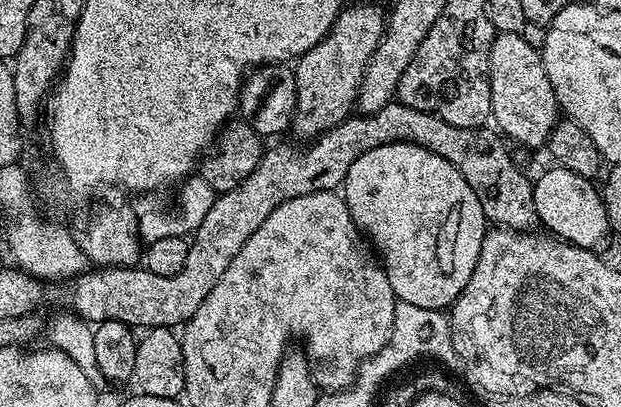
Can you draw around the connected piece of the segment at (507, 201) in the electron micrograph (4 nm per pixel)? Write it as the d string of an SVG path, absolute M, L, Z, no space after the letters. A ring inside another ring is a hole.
M397 99L389 101L375 113L347 117L313 138L307 149L298 145L274 145L271 149L269 146L248 179L232 187L232 191L217 194L208 215L189 238L188 259L184 259L184 267L180 267L176 275L152 275L141 267L102 267L94 271L98 273L85 271L60 284L58 301L87 323L119 321L142 331L185 326L196 307L208 299L208 291L220 283L220 275L228 271L228 263L236 259L236 251L248 243L256 227L260 227L280 203L300 195L337 190L345 182L348 167L352 167L360 155L401 141L424 147L424 151L432 151L440 155L440 159L452 163L452 167L464 175L468 187L476 191L476 199L480 199L487 222L498 227L529 230L539 224L532 204L534 186L531 178L526 178L514 166L501 140L503 138L493 128L456 127L444 123L436 113L416 111Z

